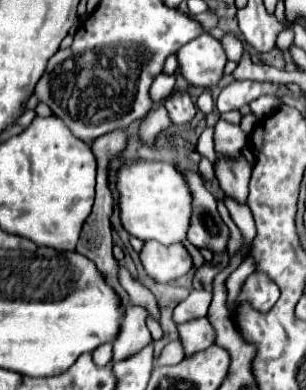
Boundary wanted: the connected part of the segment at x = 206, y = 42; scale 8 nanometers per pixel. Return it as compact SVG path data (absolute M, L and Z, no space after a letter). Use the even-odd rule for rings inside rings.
M207 33L195 37L191 43L181 47L177 51L177 59L183 77L189 83L205 89L211 89L219 83L219 79L223 77L223 67L227 63L223 45Z

